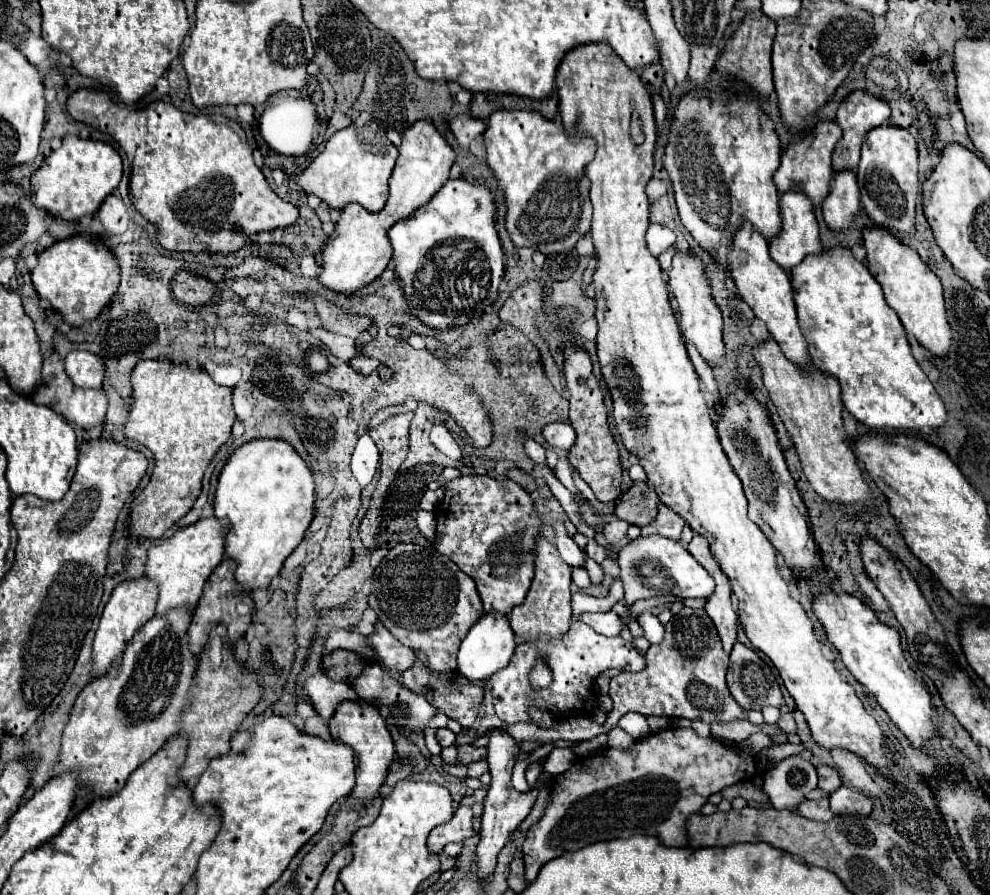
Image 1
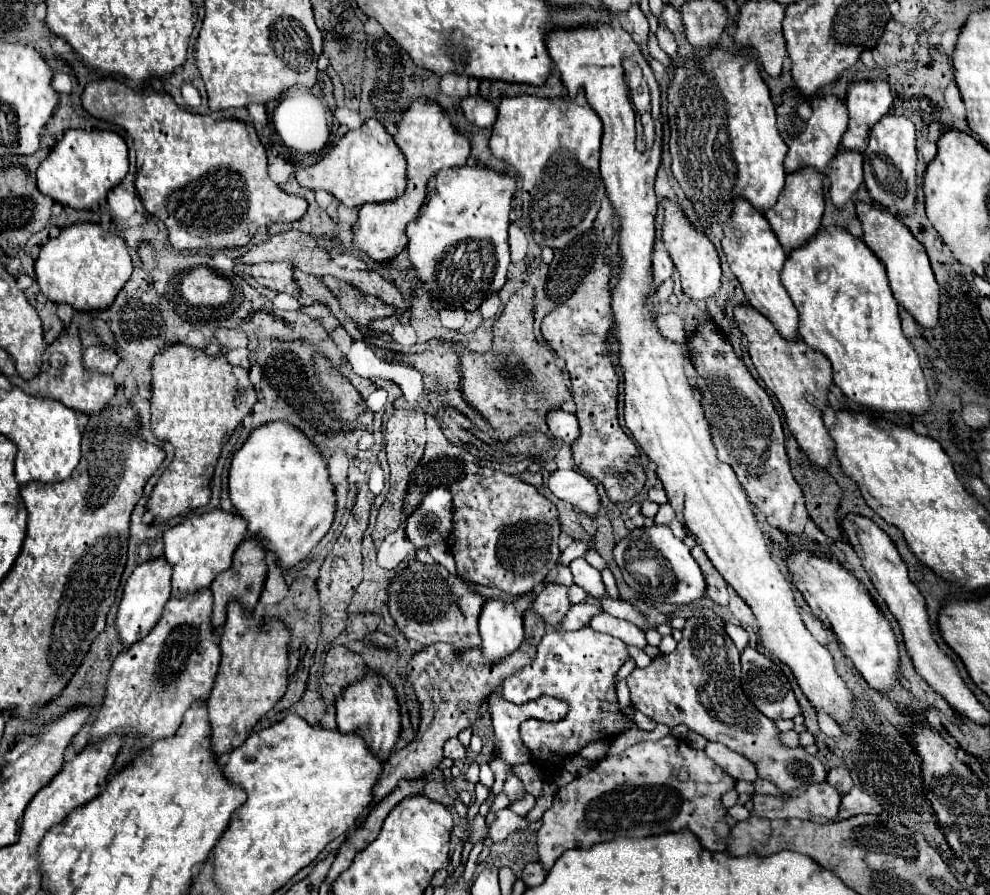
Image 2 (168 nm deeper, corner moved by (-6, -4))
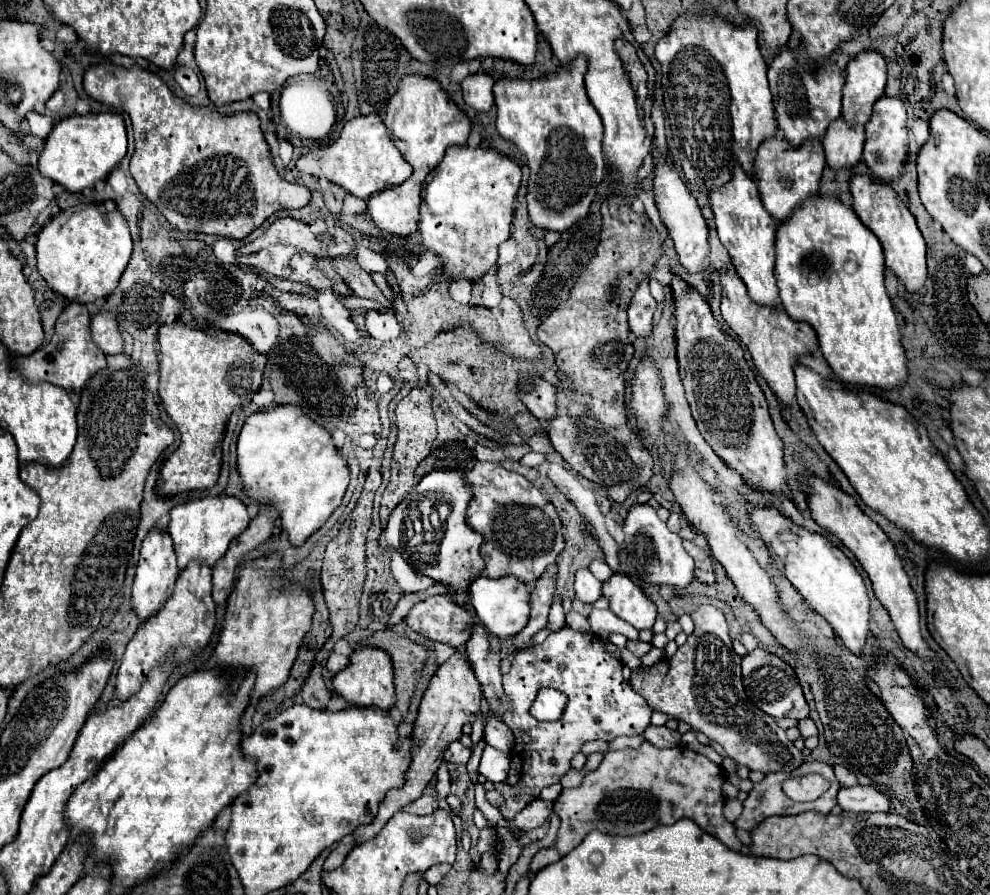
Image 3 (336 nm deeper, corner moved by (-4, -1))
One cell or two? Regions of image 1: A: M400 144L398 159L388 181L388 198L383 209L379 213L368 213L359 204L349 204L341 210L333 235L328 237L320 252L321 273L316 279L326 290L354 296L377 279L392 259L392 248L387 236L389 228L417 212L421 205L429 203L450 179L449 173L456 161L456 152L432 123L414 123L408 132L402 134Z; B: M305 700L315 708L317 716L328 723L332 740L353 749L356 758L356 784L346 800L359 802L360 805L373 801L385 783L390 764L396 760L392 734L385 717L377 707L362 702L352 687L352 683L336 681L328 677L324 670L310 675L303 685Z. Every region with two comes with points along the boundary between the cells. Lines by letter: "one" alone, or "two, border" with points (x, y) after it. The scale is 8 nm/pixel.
A: one
B: two, border (359, 701), (343, 701), (334, 710), (328, 722)

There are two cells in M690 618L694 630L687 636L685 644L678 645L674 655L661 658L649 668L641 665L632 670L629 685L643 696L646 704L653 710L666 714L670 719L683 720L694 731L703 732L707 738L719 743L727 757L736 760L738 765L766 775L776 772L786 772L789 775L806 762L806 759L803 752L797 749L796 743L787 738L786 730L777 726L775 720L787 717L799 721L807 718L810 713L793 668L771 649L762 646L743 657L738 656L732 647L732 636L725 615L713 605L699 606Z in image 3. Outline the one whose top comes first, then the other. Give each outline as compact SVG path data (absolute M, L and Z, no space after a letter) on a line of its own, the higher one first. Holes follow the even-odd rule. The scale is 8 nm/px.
M703 604L694 610L690 618L694 630L687 636L685 644L678 645L674 655L661 658L649 668L641 665L632 670L629 685L643 696L653 710L666 714L670 719L683 720L694 731L703 732L707 738L719 743L727 757L736 760L738 765L766 775L776 772L786 772L789 775L806 759L803 752L797 749L796 743L787 738L786 730L777 726L776 719L757 708L747 696L742 682L742 657L733 650L732 636L723 611L713 605Z
M755 648L742 657L742 682L753 704L772 718L803 720L809 716L809 706L793 668L771 649Z

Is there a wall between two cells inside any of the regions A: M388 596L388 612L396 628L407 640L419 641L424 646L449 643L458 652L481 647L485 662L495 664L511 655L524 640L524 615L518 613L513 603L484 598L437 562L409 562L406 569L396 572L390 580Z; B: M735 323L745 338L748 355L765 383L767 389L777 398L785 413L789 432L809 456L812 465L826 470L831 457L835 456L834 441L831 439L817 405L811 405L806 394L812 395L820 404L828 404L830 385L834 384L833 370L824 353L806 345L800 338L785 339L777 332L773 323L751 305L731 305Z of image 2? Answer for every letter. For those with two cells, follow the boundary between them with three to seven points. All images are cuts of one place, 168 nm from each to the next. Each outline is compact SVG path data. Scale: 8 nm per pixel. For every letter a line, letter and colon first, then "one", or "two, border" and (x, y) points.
A: two, border (486, 599), (480, 608), (477, 620), (477, 628), (481, 640), (480, 646)
B: one

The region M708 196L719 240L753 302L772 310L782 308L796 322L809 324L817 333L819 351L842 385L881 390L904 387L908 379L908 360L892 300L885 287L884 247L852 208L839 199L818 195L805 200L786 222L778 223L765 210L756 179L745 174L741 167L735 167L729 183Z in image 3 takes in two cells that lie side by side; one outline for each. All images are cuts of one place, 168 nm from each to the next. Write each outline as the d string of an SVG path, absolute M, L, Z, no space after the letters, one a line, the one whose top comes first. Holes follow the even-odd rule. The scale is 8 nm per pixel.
M735 167L731 180L708 194L714 214L719 240L732 261L732 269L737 272L747 288L753 302L772 310L780 309L779 287L776 284L775 237L778 222L765 210L761 202L756 179L752 179L741 167Z
M821 195L813 199L805 200L805 203L793 212L792 216L786 222L778 223L775 237L775 280L779 287L780 305L784 312L796 320L796 322L805 322L815 330L818 337L819 351L828 366L833 369L838 382L846 386L855 386L856 388L869 387L881 388L881 390L897 390L904 387L908 379L908 360L905 347L902 344L901 331L898 326L895 312L893 312L892 300L890 299L885 287L886 264L884 257L884 247L881 246L877 236L866 228L852 208L843 204L839 199L822 198Z

